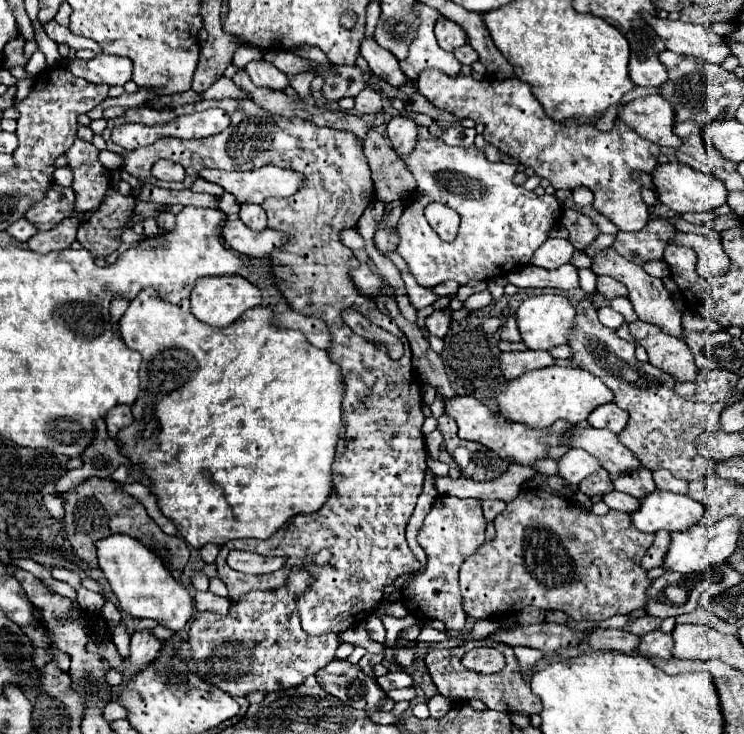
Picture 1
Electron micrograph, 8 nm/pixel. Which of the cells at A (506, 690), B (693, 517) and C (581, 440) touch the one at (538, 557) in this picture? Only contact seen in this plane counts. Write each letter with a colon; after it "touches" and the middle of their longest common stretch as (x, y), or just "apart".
A: apart
B: touches (638, 528)
C: apart

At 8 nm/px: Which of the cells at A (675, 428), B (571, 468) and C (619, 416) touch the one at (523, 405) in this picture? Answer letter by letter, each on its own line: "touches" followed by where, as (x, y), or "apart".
A: touches (600, 380)
B: apart
C: touches (599, 406)

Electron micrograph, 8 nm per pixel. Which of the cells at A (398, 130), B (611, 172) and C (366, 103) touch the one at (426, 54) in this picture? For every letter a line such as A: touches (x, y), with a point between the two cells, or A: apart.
A: apart
B: touches (436, 70)
C: apart

